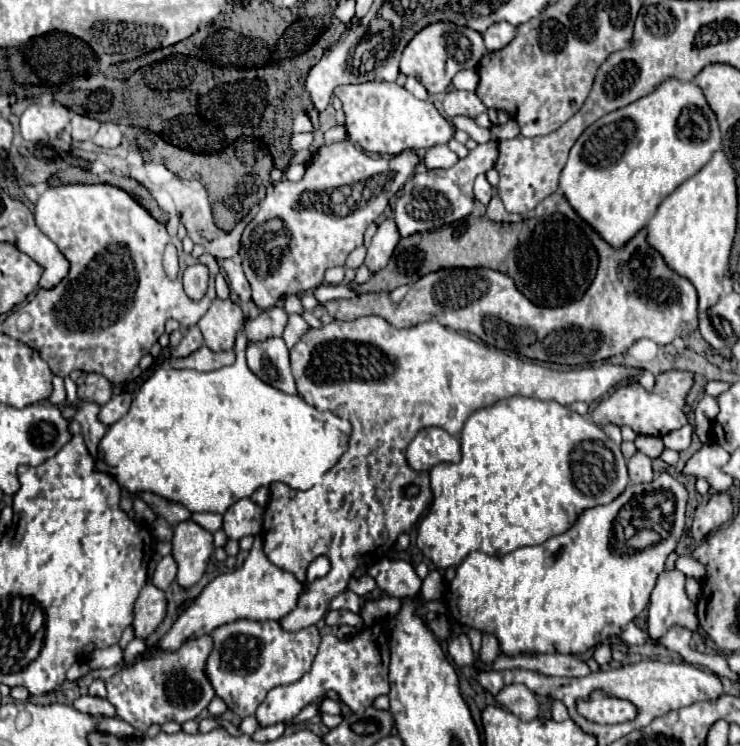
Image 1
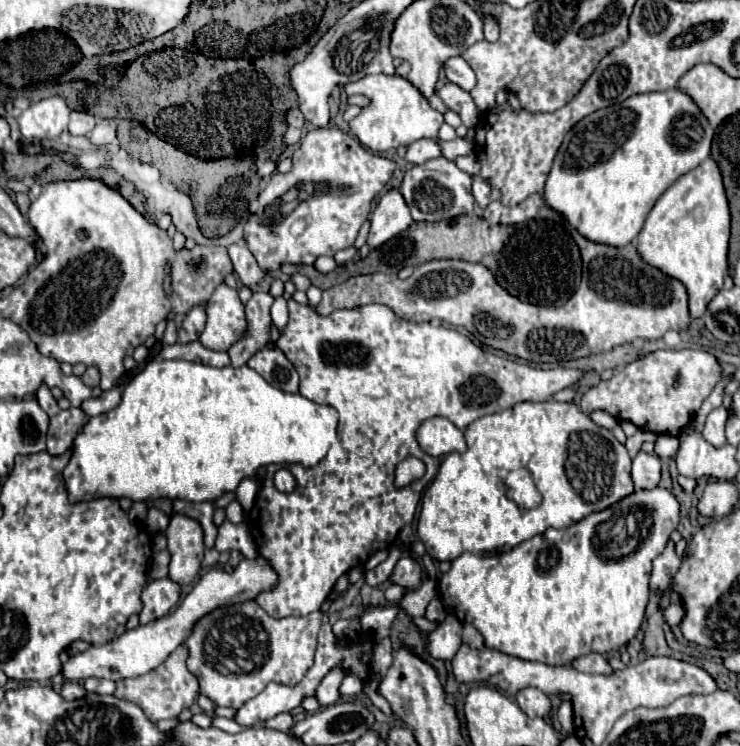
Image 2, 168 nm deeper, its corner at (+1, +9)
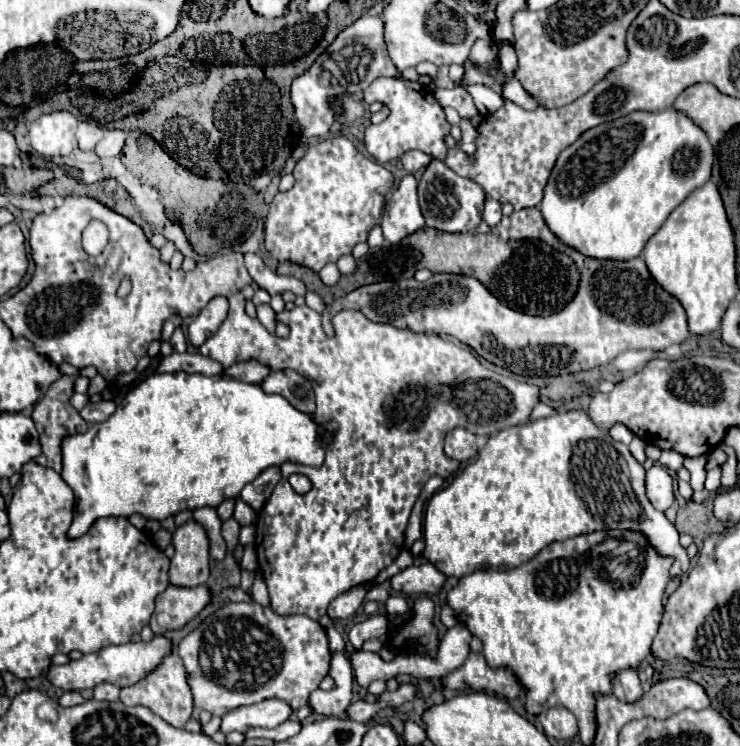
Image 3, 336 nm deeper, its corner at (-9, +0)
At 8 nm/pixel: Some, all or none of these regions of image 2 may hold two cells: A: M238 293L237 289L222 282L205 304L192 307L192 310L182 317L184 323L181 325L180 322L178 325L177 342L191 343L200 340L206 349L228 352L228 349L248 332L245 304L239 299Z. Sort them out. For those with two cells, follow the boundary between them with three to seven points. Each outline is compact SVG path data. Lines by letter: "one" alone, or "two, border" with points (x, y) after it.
A: two, border (205, 304), (206, 319), (199, 339)

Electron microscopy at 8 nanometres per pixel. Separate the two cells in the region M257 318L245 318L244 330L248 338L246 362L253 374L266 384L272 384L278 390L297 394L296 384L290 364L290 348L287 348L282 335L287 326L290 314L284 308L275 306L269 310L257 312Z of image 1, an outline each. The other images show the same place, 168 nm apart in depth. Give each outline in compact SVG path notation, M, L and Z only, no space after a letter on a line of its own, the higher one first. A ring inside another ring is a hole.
M275 306L257 312L257 318L245 318L244 330L248 342L261 341L269 337L282 337L290 314L284 308Z
M282 337L248 342L246 349L246 362L253 374L285 393L298 393L290 364L290 348Z

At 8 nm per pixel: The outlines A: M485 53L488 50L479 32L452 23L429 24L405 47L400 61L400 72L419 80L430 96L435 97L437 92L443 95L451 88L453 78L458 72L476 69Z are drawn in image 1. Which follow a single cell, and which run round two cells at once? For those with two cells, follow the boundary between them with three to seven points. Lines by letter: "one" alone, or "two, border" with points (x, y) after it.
A: one

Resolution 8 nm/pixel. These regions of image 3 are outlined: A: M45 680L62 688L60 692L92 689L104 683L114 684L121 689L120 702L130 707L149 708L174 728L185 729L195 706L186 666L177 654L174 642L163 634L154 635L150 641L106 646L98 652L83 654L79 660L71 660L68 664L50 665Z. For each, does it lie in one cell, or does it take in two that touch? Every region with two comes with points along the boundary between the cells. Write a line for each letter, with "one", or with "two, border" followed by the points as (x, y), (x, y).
A: two, border (175, 650), (136, 683), (121, 689)

